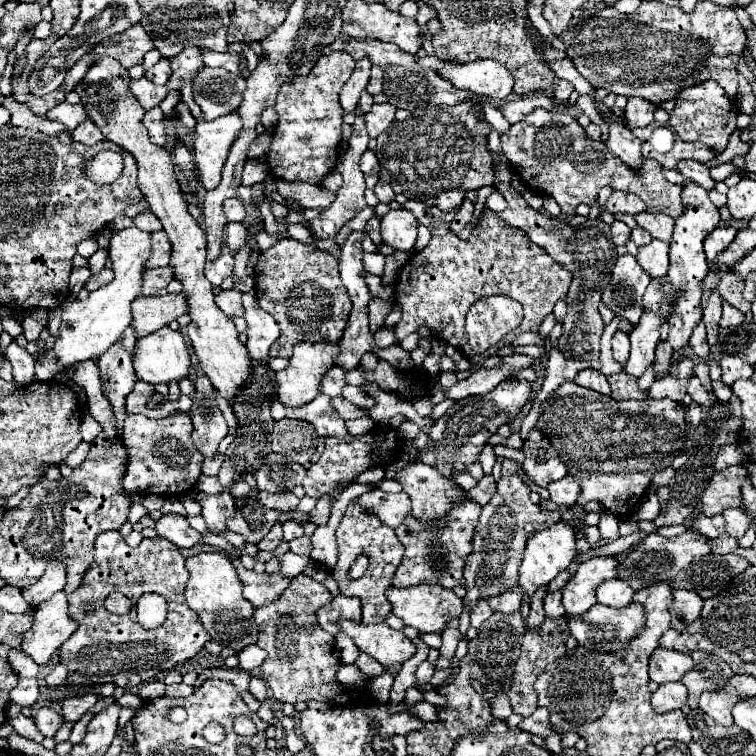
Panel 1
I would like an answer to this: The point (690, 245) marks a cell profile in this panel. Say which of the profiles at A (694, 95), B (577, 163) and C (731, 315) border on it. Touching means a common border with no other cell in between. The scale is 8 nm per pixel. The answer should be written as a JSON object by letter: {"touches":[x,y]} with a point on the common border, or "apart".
{"A":"apart","B":{"touches":[682,203]},"C":"apart"}

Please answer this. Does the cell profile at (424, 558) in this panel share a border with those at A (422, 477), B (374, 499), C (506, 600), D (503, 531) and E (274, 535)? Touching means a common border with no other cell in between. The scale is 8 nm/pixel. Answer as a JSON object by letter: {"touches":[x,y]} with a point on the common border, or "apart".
{"A":{"touches":[453,506]},"B":{"touches":[403,519]},"C":"apart","D":{"touches":[471,546]},"E":"apart"}

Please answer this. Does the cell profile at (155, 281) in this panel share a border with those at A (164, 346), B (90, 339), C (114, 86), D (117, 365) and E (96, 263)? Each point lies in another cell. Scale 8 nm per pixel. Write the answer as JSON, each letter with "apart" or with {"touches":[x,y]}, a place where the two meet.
{"A":"apart","B":{"touches":[141,281]},"C":{"touches":[171,272]},"D":"apart","E":"apart"}

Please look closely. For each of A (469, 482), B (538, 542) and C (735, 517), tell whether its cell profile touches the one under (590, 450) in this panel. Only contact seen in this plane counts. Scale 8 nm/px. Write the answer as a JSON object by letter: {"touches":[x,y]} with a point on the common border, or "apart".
{"A":"apart","B":"apart","C":"apart"}

